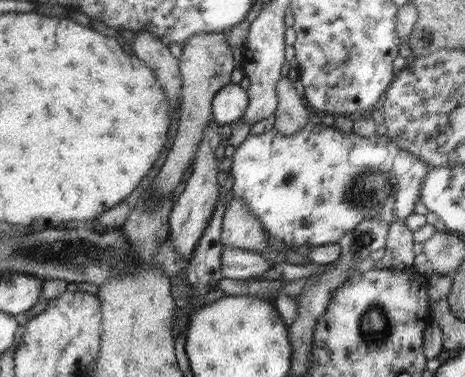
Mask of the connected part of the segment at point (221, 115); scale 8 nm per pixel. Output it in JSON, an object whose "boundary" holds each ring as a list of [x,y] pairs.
{"boundary":[[[230,83],[213,99],[213,117],[220,125],[231,125],[246,113],[248,95],[240,84]]]}

